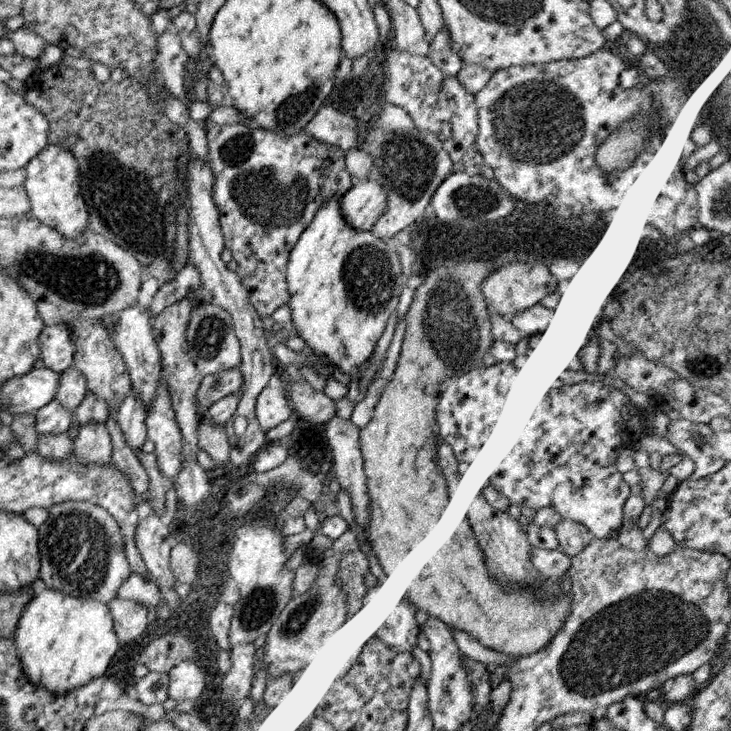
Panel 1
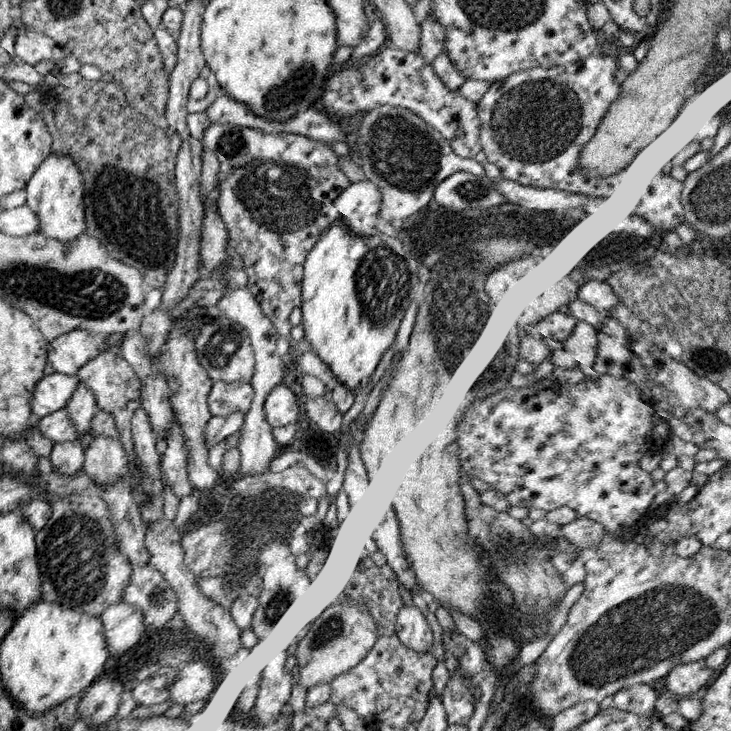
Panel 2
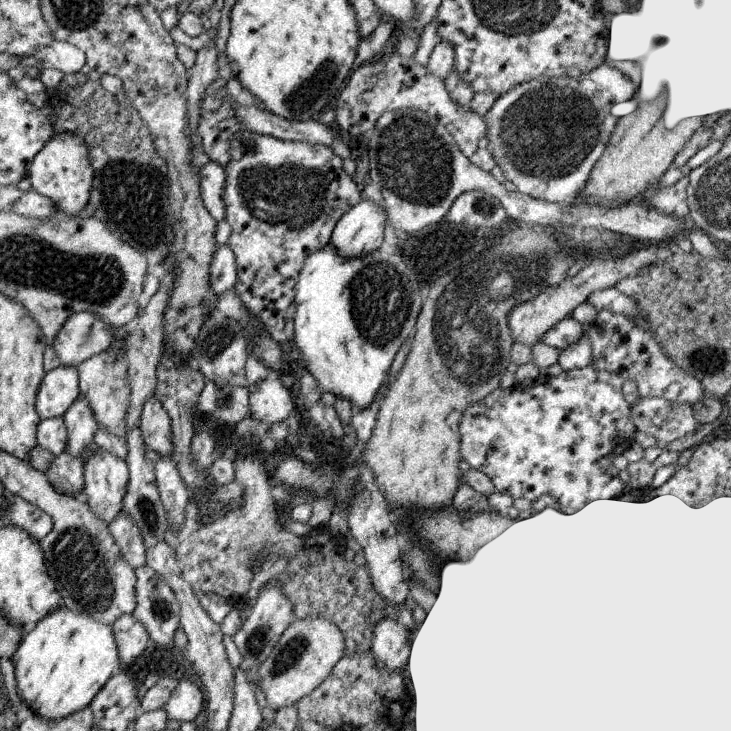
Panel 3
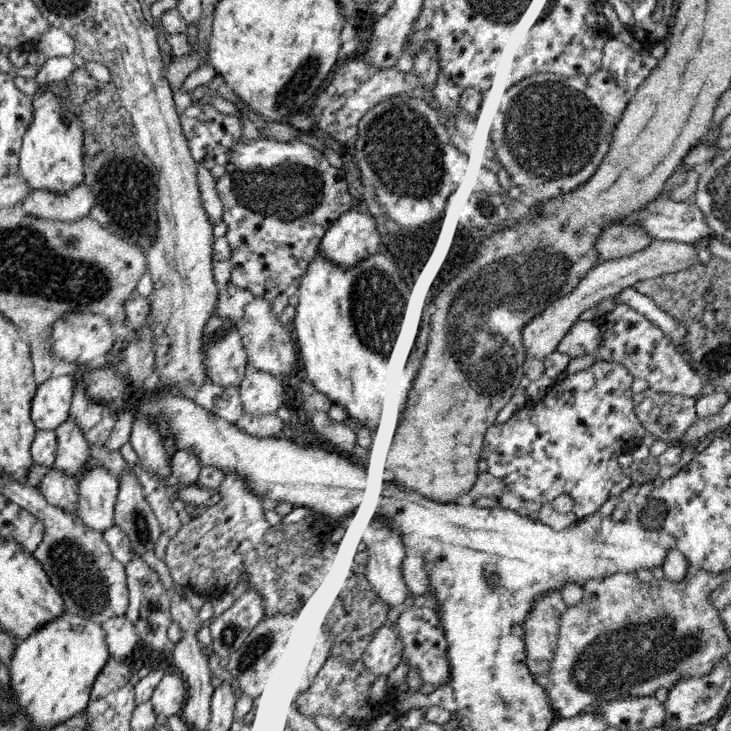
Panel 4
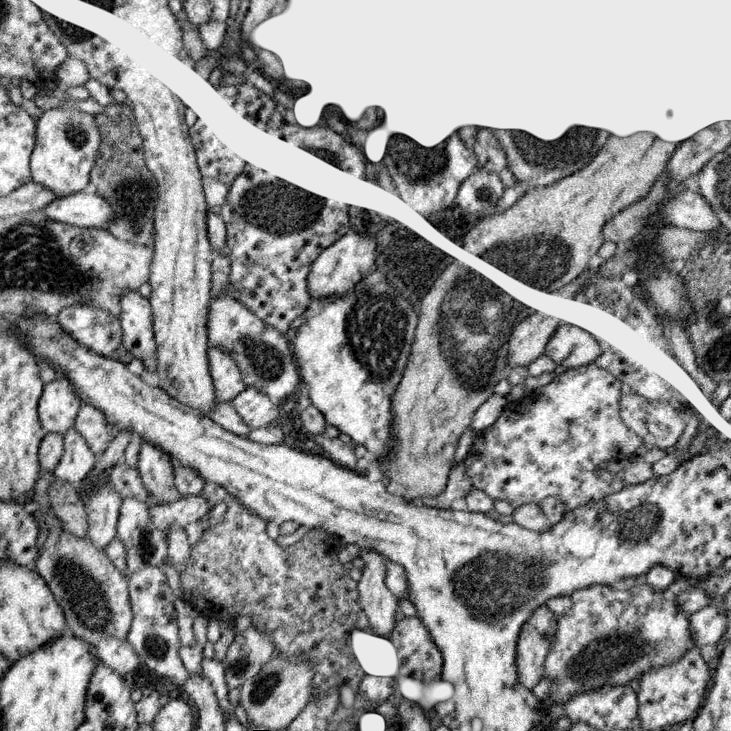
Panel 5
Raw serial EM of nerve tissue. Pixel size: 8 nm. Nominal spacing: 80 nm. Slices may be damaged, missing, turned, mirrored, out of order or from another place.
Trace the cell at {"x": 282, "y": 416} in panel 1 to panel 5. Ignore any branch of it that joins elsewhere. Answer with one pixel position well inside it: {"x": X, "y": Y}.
{"x": 255, "y": 409}

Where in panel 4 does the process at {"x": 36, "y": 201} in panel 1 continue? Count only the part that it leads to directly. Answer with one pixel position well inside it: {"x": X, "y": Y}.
{"x": 51, "y": 153}

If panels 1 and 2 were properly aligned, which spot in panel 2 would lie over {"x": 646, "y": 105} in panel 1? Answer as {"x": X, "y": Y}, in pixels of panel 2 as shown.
{"x": 636, "y": 100}

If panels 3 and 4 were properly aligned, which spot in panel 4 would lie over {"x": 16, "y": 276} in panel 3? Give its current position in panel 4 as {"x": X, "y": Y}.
{"x": 9, "y": 282}

